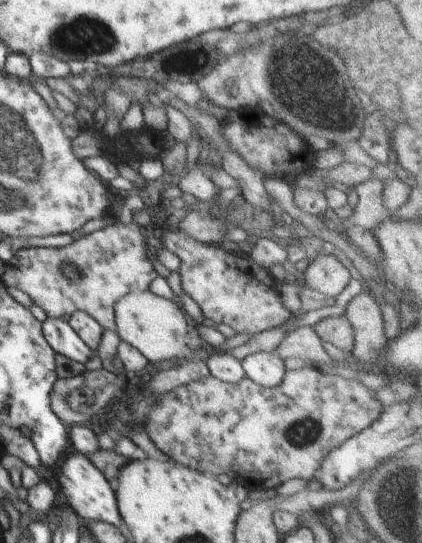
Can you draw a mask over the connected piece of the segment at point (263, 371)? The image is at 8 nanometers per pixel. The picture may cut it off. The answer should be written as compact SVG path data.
M274 351L250 354L241 363L246 377L262 387L278 387L286 373L283 359Z

